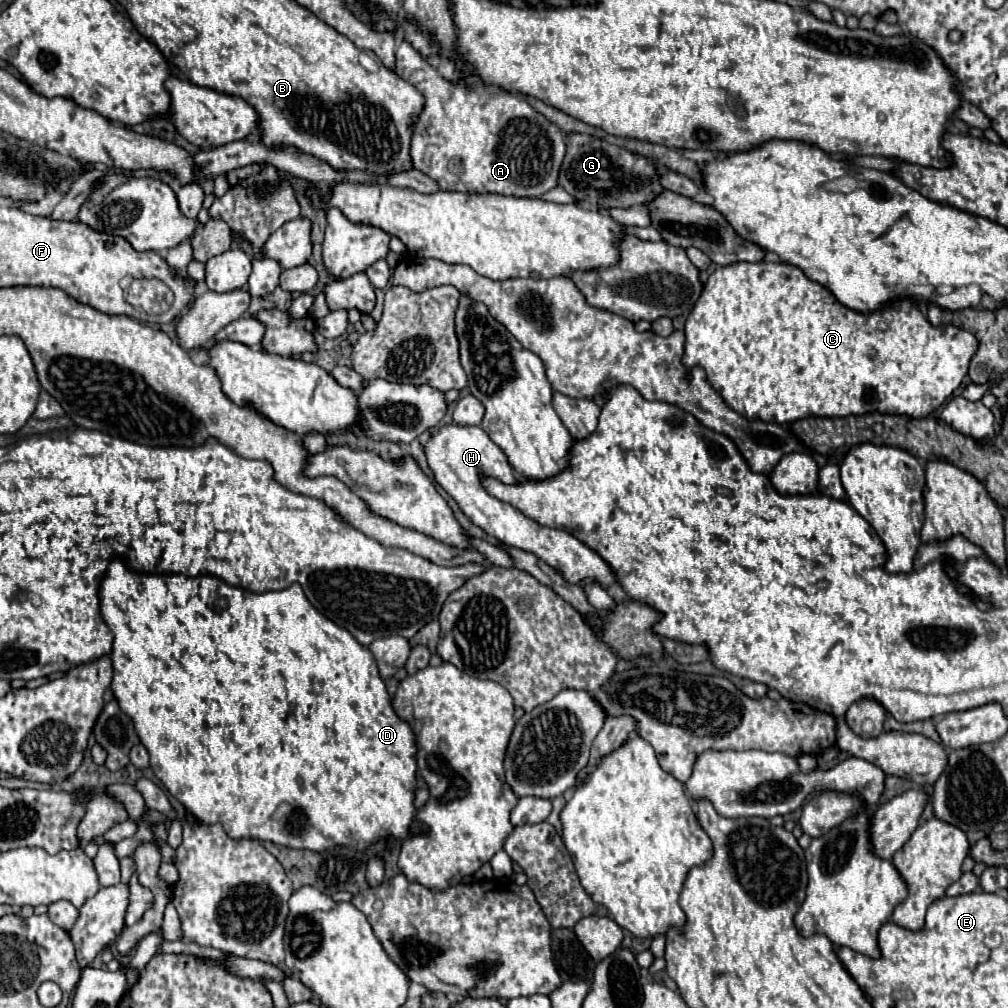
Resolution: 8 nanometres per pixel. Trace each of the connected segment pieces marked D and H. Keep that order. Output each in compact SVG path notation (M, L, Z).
M111 561L109 563L109 571L101 583L101 589L99 589L99 597L101 597L101 617L103 621L109 625L111 633L113 633L113 653L111 653L111 661L113 661L113 669L115 669L115 675L113 675L113 683L111 683L111 689L113 689L113 695L119 703L119 707L133 719L135 727L139 727L139 739L141 743L147 747L149 751L149 757L151 757L151 769L153 773L157 775L157 779L169 789L169 793L179 801L183 803L201 823L205 825L215 825L221 821L225 833L231 837L231 839L257 839L257 841L269 841L269 843L275 843L275 845L281 845L281 847L287 847L287 849L309 849L309 851L315 851L315 853L323 853L323 849L331 849L335 845L343 845L343 847L355 847L357 851L367 851L369 845L377 843L377 841L405 841L407 837L413 835L413 823L417 823L417 809L413 805L415 801L415 785L417 785L417 739L413 739L413 727L411 723L403 721L395 709L393 709L393 703L391 703L391 697L387 693L387 687L385 687L385 681L381 679L379 671L377 671L377 663L371 655L369 649L365 649L363 645L359 645L355 641L355 637L343 629L343 627L337 627L333 621L329 621L327 617L323 617L309 601L307 597L303 595L303 589L299 583L293 583L291 587L287 589L281 589L281 591L265 591L265 593L251 593L247 589L241 589L241 587L233 587L217 577L211 577L211 575L201 575L201 577L181 577L181 575L143 575L143 573L131 573L121 561Z
M457 423L439 427L429 437L423 451L427 457L429 469L433 471L435 483L439 483L455 499L459 509L485 533L497 537L505 545L537 555L539 559L549 563L553 569L557 569L567 583L583 585L583 579L591 577L601 587L607 589L615 581L615 575L609 569L609 565L593 549L589 549L585 543L575 539L571 533L539 525L535 519L529 519L527 515L523 515L517 507L505 501L499 501L487 493L483 485L487 477L497 479L505 485L517 485L521 481L515 477L505 451L501 451L501 447L497 447L481 427L463 427Z

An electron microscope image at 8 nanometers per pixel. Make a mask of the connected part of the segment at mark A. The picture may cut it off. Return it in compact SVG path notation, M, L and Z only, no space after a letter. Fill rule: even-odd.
M401 43L399 49L395 51L395 73L399 77L403 77L405 81L409 81L411 85L415 85L421 95L425 97L425 105L423 105L423 111L419 113L419 117L413 119L413 123L409 125L411 129L411 161L413 161L413 167L419 169L421 173L429 175L433 181L437 181L437 185L443 189L443 191L461 191L461 193L501 193L501 195L513 195L513 197L541 197L545 195L547 191L555 189L557 187L557 179L559 179L559 169L561 169L561 163L565 159L565 135L563 131L551 123L545 115L541 115L539 111L535 111L525 99L521 99L519 95L515 97L513 93L507 93L507 91L501 91L497 87L485 87L477 77L469 77L467 81L459 81L457 85L445 81L409 43Z

